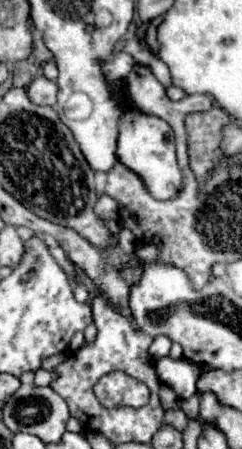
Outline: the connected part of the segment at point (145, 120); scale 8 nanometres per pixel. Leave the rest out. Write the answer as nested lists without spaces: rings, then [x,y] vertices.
[[[124,104],[120,120],[118,120],[118,160],[130,168],[134,174],[138,174],[148,188],[148,192],[156,200],[170,200],[178,194],[182,184],[182,174],[176,164],[176,148],[174,148],[174,134],[172,128],[156,116],[140,112],[136,106]]]

